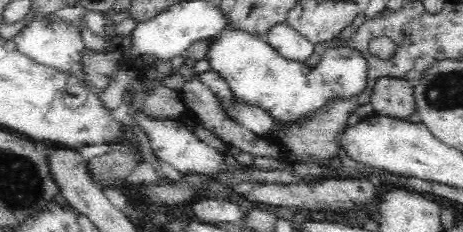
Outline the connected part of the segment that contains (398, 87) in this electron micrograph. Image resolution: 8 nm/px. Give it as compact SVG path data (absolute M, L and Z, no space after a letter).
M402 78L376 80L370 103L376 115L407 120L416 113L414 83Z

